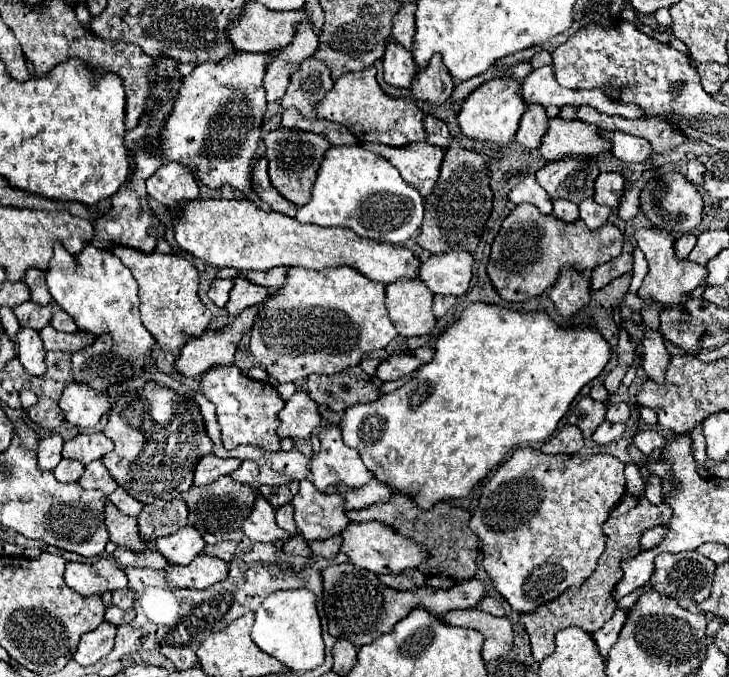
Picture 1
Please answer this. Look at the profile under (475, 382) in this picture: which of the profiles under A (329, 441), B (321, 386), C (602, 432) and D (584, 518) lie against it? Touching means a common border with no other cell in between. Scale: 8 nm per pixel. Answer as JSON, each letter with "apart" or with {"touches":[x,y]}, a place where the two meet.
{"A":{"touches":[356,449]},"B":{"touches":[363,402]},"C":"apart","D":{"touches":[509,455]}}

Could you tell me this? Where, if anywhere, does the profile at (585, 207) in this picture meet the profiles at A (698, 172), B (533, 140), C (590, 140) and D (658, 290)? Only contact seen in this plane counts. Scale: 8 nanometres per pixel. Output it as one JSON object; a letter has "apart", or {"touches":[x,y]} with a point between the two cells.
{"A":"apart","B":"apart","C":"apart","D":"apart"}

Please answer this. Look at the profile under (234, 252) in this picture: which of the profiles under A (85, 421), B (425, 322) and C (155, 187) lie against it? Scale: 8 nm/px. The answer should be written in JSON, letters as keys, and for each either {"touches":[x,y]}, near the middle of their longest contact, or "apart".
{"A":"apart","B":{"touches":[402,277]},"C":{"touches":[183,200]}}

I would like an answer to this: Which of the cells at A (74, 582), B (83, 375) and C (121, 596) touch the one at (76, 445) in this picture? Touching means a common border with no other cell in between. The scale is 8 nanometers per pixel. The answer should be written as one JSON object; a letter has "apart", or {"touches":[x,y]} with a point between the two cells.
{"A":"apart","B":"apart","C":"apart"}

